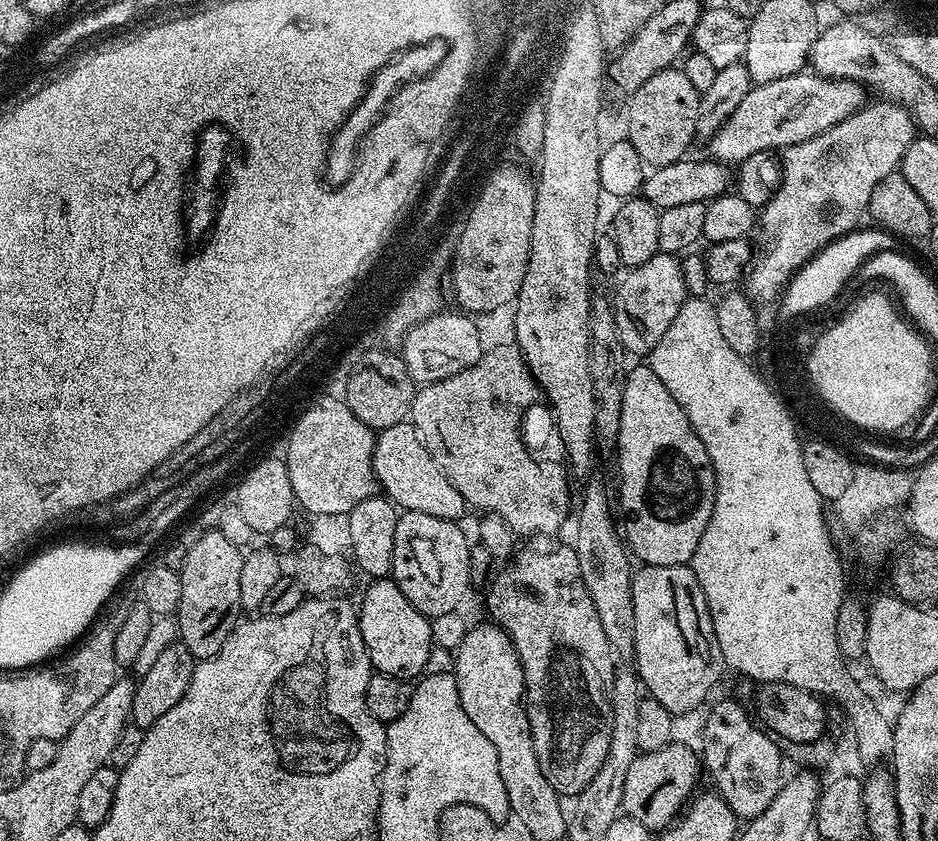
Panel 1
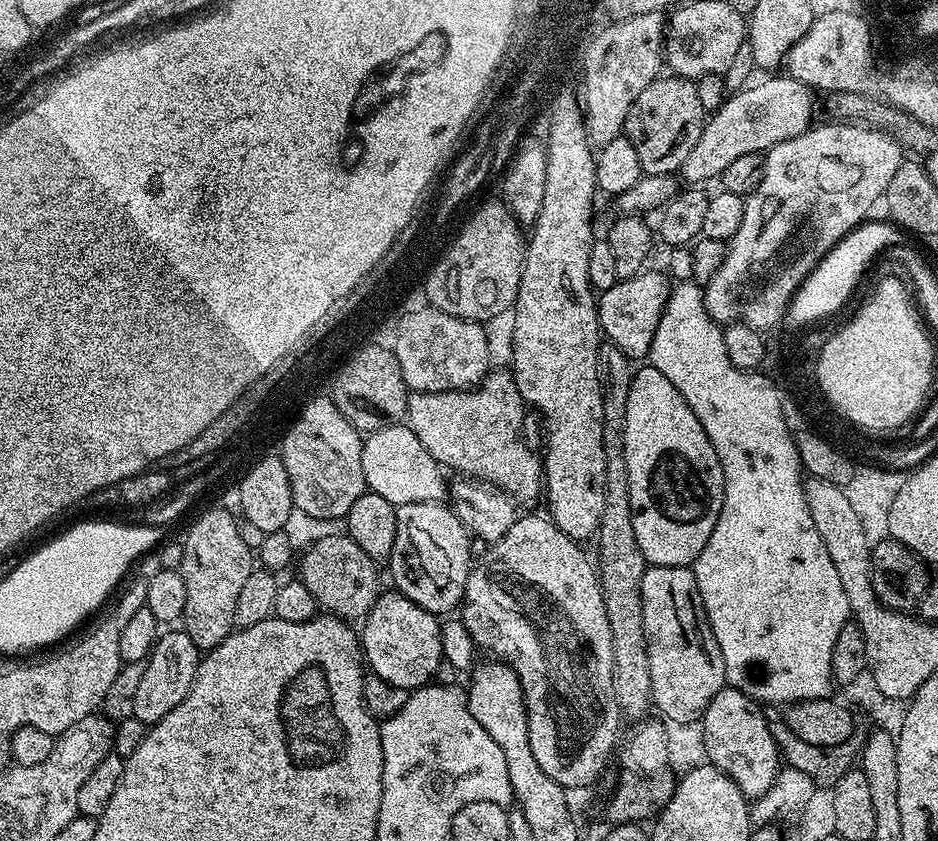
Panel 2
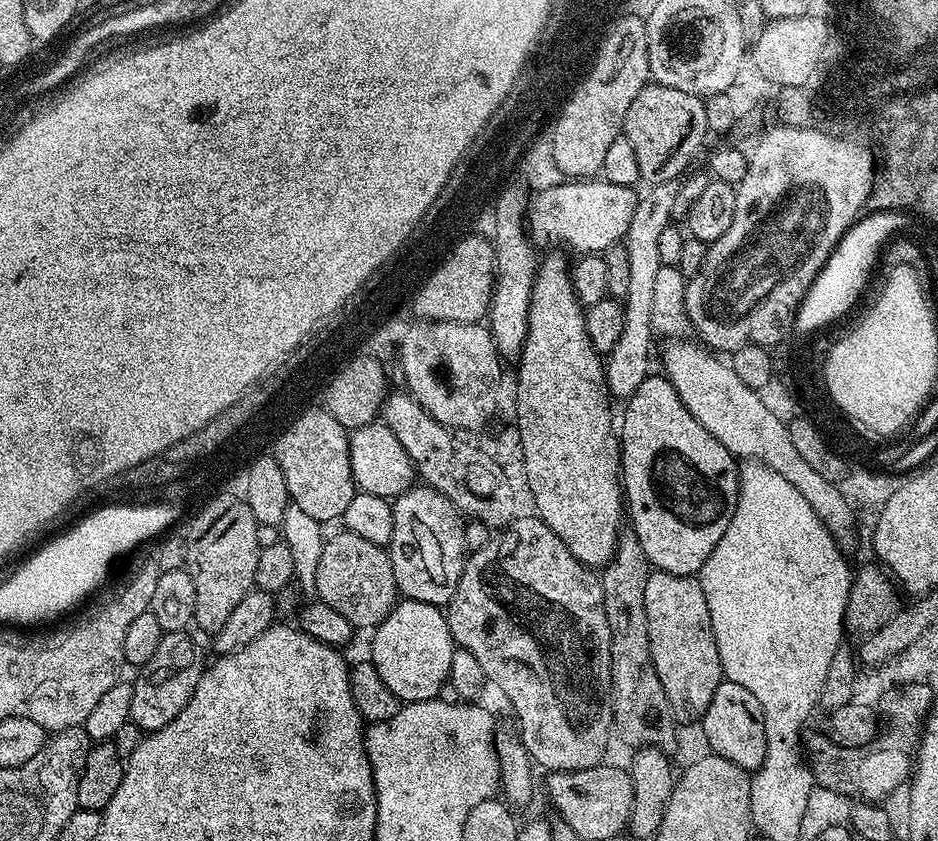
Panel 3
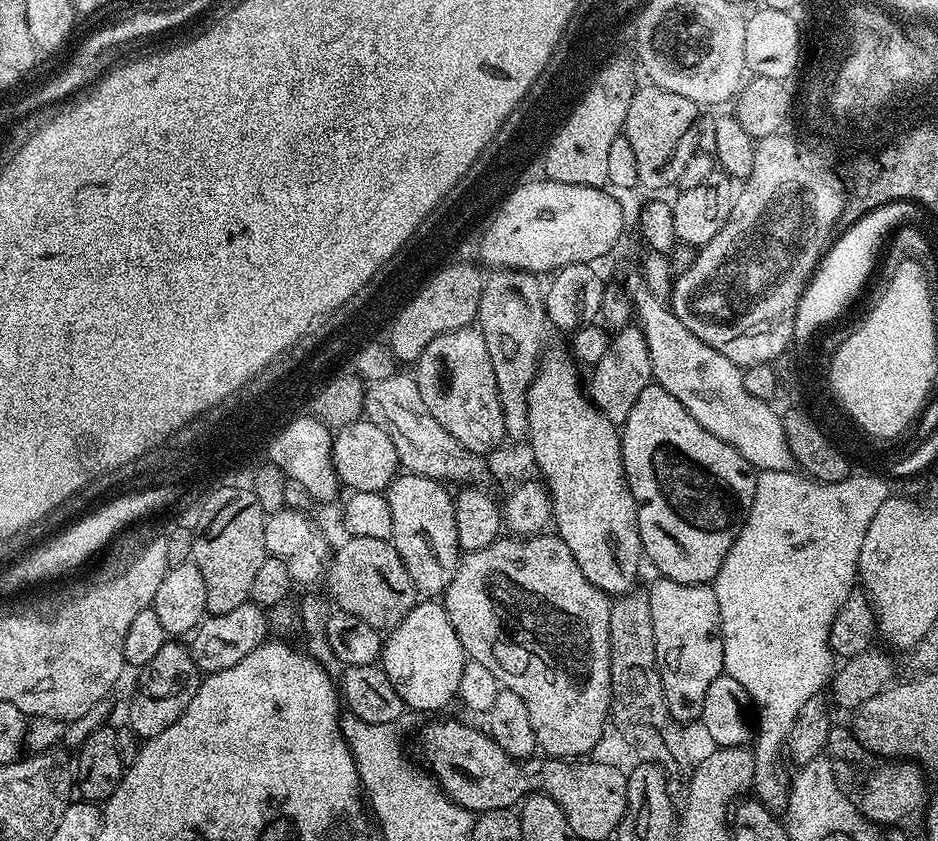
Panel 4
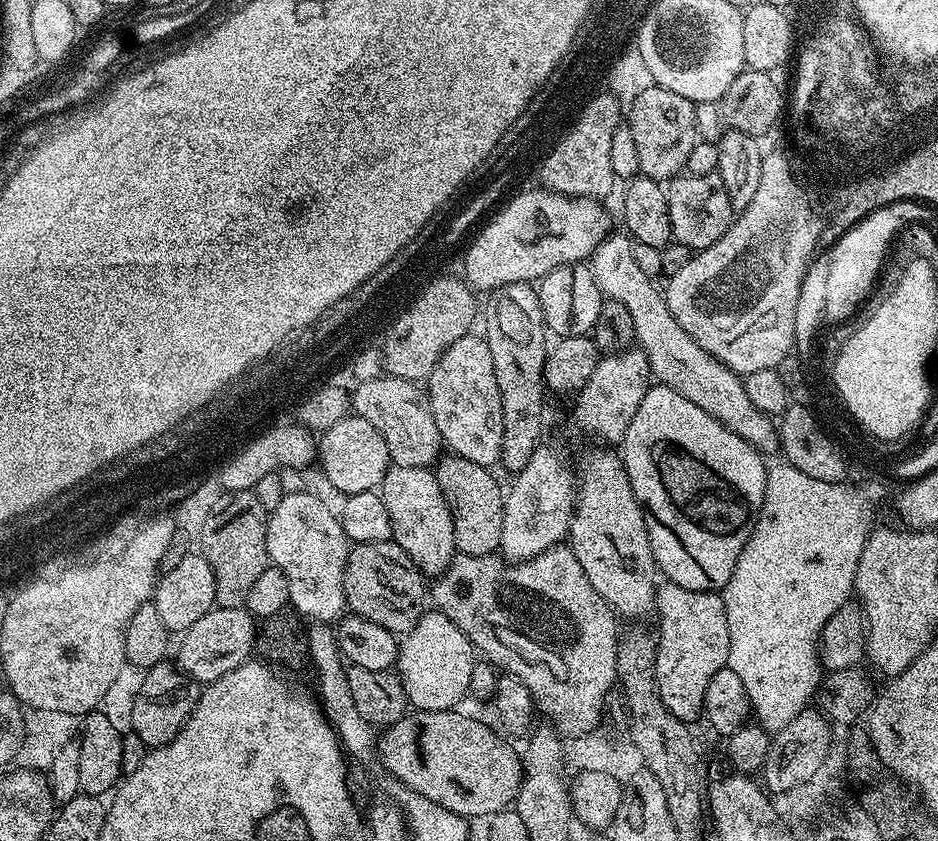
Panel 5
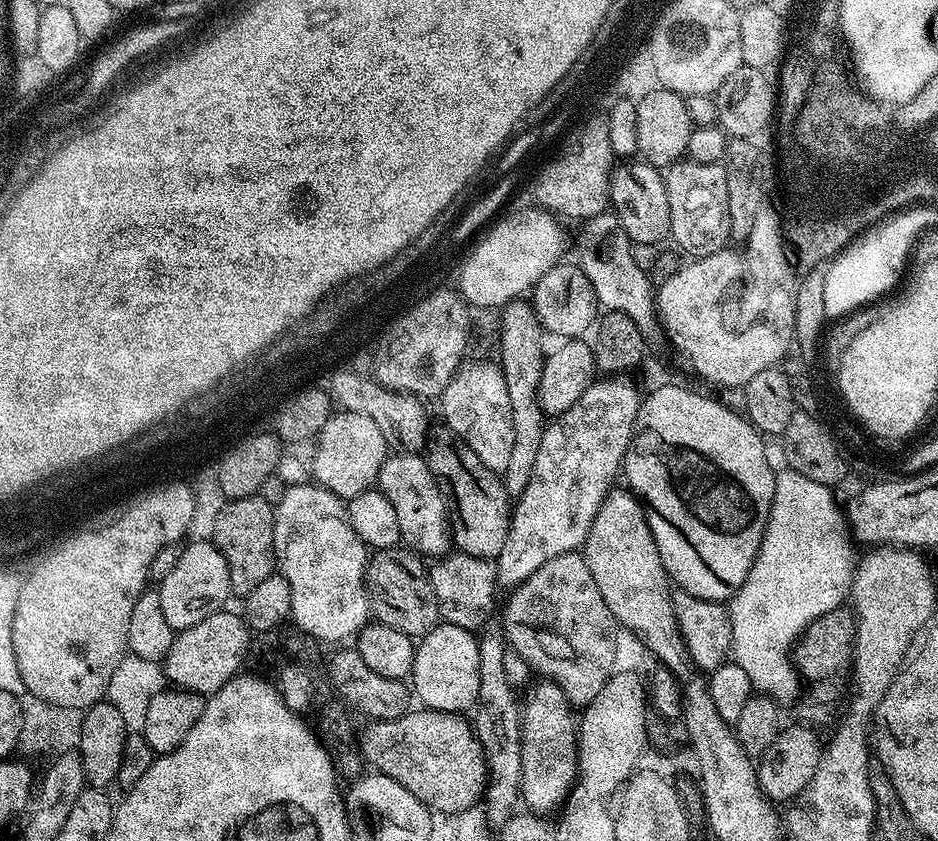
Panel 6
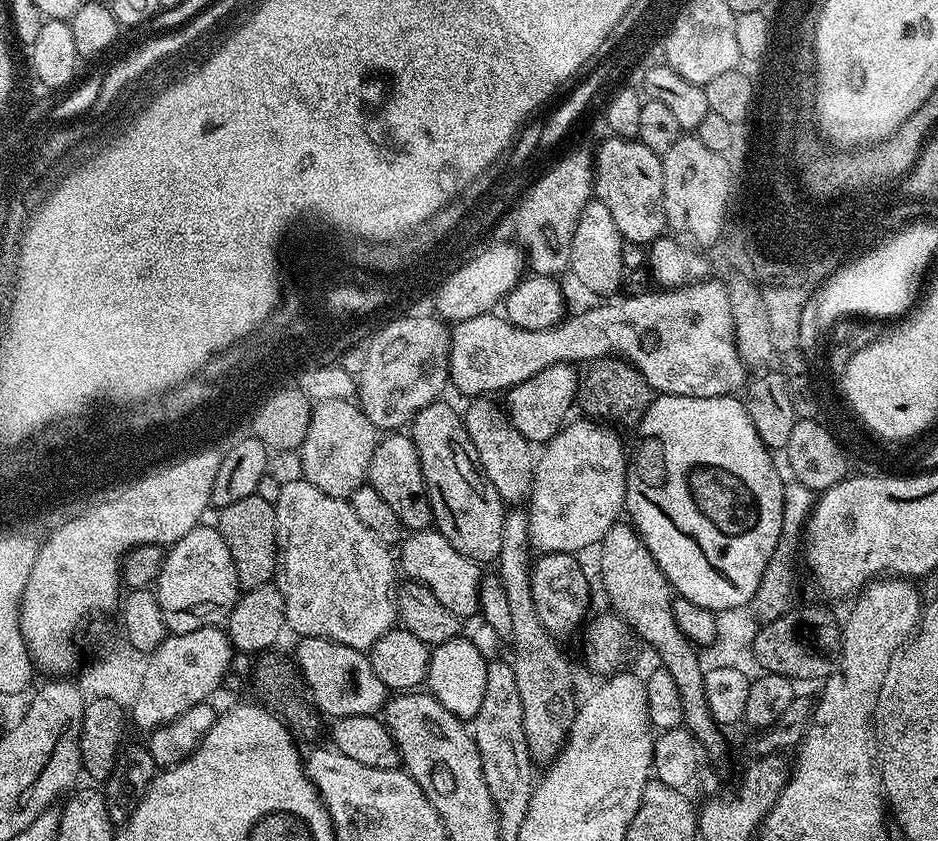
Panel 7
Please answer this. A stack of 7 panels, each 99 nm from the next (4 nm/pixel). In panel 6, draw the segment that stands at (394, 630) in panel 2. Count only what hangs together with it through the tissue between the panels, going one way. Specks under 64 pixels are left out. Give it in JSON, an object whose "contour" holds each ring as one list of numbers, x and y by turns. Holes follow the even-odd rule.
{"contour":[[447,622,437,623,436,627,431,628,425,636,419,637,410,677,410,688,415,699,417,696,424,703,421,705,433,712,467,713,478,698,479,645,479,639,469,629]]}

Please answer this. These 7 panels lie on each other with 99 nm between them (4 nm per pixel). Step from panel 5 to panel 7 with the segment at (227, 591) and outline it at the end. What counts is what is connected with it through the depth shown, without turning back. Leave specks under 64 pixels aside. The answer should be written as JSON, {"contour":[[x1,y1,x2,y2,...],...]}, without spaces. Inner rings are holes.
{"contour":[[253,494,234,502,234,506,219,509,218,515,218,527,226,542,226,550,230,550,230,558,234,558,234,570,241,589,273,583,278,572,274,505,266,502,266,498]]}

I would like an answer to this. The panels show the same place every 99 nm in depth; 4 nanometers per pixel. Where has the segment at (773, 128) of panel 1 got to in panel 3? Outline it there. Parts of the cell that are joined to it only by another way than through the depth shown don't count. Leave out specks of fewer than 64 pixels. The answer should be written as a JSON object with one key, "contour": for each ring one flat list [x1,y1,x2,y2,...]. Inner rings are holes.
{"contour":[[676,180,653,184,648,193,641,195,636,202,634,218,630,218,630,226,622,241,626,256,630,258,630,290,622,298,624,309,624,325,622,334,618,334,618,342,614,342,611,352,607,353,604,365,604,382,613,397,627,398,638,390,638,386,650,375,648,363,652,360,652,311,654,310,654,281,658,270,664,267,658,251,662,230,670,226,670,213,674,206,674,198,678,184]]}

